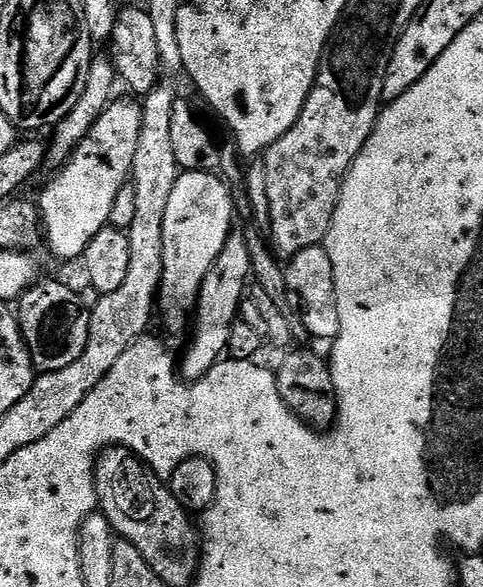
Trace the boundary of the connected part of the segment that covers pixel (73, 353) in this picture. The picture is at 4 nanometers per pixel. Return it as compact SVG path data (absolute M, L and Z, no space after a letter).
M42 281L23 292L23 296L17 302L17 316L31 362L35 364L39 373L52 373L61 371L61 367L69 367L69 363L77 363L77 359L81 359L89 343L91 315L88 306L83 306L82 299L69 286L62 285L59 281Z

